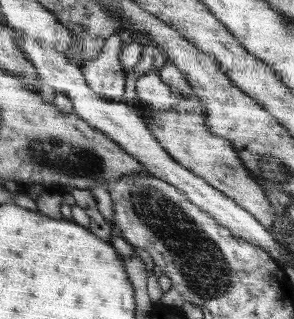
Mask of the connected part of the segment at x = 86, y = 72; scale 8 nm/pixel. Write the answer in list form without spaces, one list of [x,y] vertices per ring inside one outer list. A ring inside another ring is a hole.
[[[120,35],[105,41],[101,56],[81,67],[87,85],[109,101],[123,100],[125,71],[119,56],[123,42]]]

